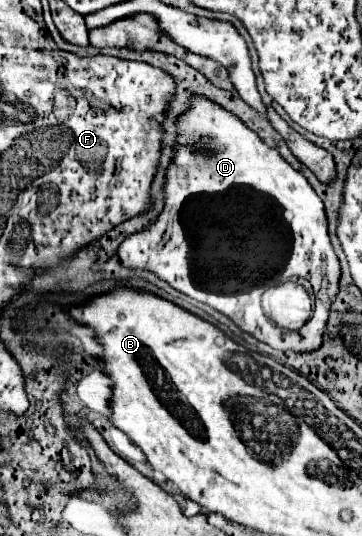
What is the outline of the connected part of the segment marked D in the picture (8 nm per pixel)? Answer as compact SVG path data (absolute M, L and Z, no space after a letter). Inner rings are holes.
M190 94L188 110L176 120L174 158L166 168L162 192L162 214L158 214L152 226L130 234L120 244L118 256L124 266L156 272L172 288L226 314L244 332L250 332L254 338L276 350L308 352L320 348L328 308L338 292L340 266L328 238L322 200L312 190L310 182L296 172L278 150L272 150L272 146L268 148L268 144L230 110L202 94ZM292 276L306 278L312 284L318 300L318 324L304 324L300 330L284 330L264 316L260 306L264 290Z

